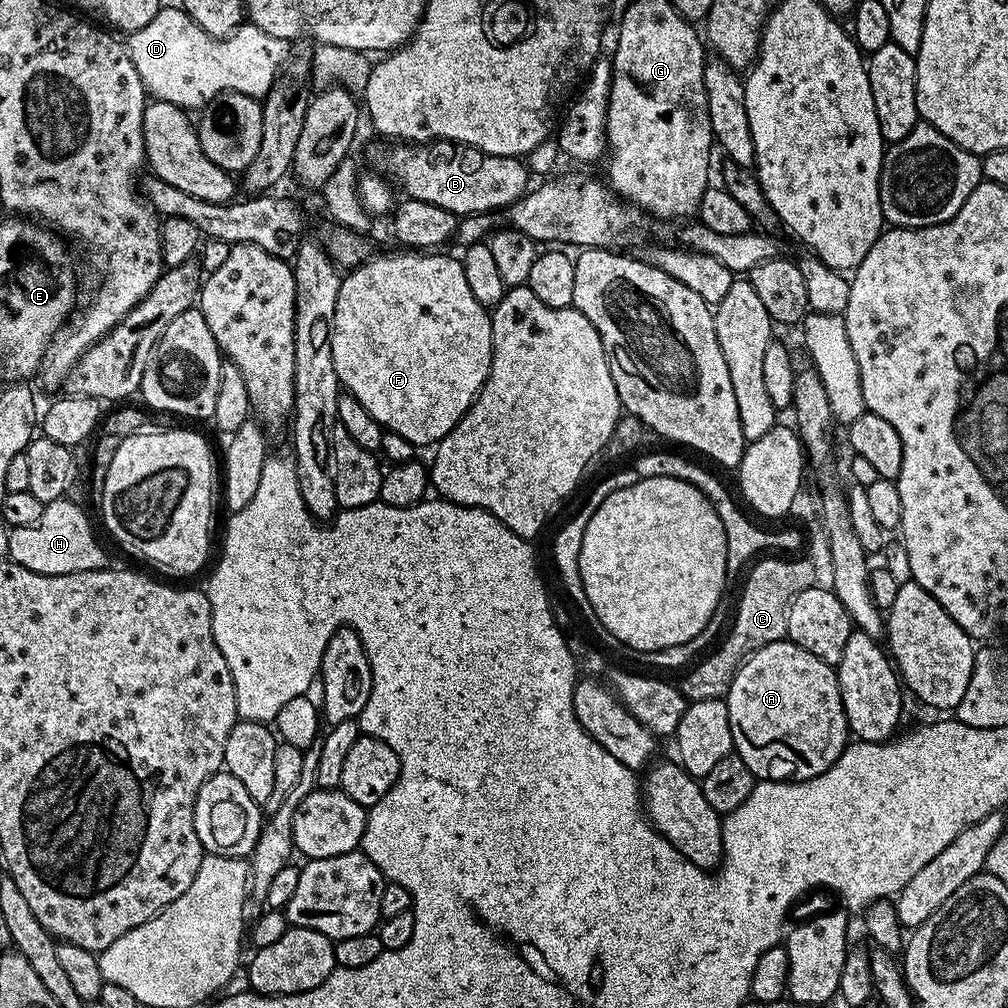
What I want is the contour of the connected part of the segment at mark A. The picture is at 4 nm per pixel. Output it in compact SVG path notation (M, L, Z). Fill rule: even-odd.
M787 638L762 646L744 661L730 686L726 703L735 755L740 756L746 766L750 766L757 781L812 780L825 772L844 753L850 740L848 719L844 713L835 667L822 662L822 658L814 658L810 650L802 650L802 646L793 644Z

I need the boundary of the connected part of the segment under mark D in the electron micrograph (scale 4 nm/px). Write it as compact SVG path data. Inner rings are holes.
M180 6L161 7L159 14L150 18L150 22L142 26L142 30L127 37L126 47L134 62L134 70L138 70L138 78L142 78L145 93L153 101L164 100L183 110L203 109L204 105L209 104L221 92L237 92L263 98L271 90L286 61L286 53L284 54L286 42L282 38L274 38L266 34L266 30L258 30L258 26L254 26L251 22L241 24L231 36L223 38L212 36L206 30L202 30L198 22L191 20Z

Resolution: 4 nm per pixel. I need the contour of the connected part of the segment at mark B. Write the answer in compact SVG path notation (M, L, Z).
M384 138L368 148L371 171L404 191L405 197L442 206L457 218L495 213L495 208L511 209L529 191L530 173L523 159L495 156L454 140L431 142L389 142Z

